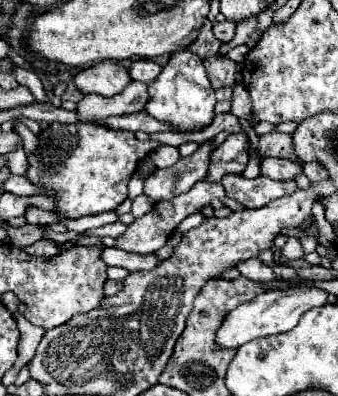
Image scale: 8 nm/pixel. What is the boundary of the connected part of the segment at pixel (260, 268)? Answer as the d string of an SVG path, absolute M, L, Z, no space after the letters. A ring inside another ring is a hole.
M251 258L251 262L239 262L237 270L241 272L241 276L245 276L249 280L257 280L257 282L283 282L283 280L279 280L275 276L271 266L263 264L257 258Z

